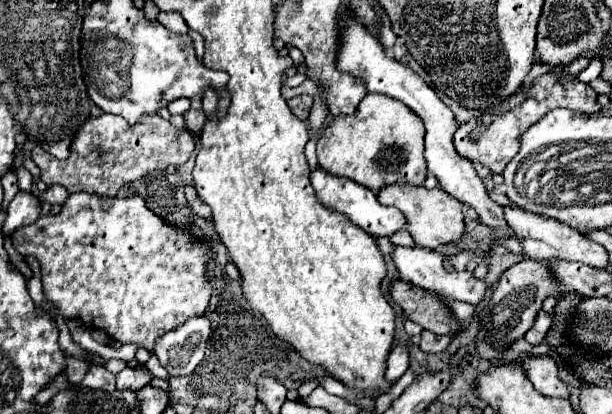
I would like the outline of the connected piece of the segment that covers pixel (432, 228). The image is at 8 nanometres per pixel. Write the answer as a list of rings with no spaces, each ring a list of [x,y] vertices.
[[[392,184],[392,186],[384,186],[378,192],[378,200],[380,200],[380,204],[394,206],[394,208],[398,208],[404,214],[406,230],[410,232],[410,236],[414,238],[416,246],[420,246],[420,248],[434,250],[440,244],[448,244],[448,242],[460,240],[460,236],[464,232],[464,214],[462,214],[460,200],[452,198],[450,194],[440,190],[438,186],[434,190],[428,190],[424,186],[418,188],[418,186]]]

